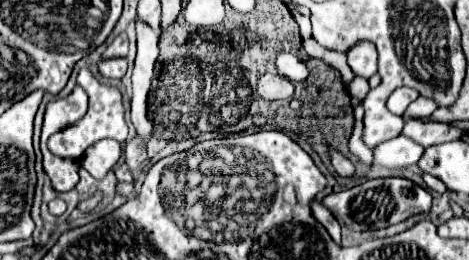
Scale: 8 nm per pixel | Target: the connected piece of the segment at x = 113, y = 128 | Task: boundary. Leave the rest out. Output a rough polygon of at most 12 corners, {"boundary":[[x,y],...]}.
{"boundary":[[88,69],[77,84],[88,112],[48,140],[56,156],[80,160],[102,138],[125,143],[122,92]]}

